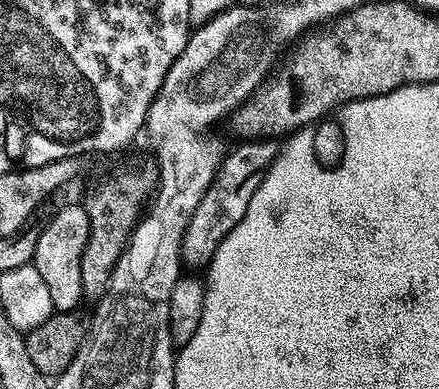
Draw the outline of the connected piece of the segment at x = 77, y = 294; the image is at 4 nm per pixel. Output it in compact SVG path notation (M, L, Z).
M82 204L67 205L55 213L55 218L40 228L37 239L37 251L33 264L41 271L41 279L49 290L49 299L53 299L53 307L61 313L78 310L79 301L84 300L81 287L81 255L85 251L85 243L89 239L89 215Z

